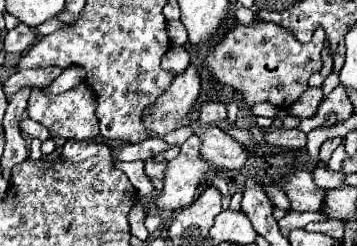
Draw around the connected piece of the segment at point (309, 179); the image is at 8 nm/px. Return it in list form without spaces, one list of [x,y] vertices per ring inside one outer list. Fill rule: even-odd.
[[[295,169],[283,179],[283,189],[291,201],[293,211],[321,211],[325,203],[325,189],[317,187],[313,175],[303,169]]]

